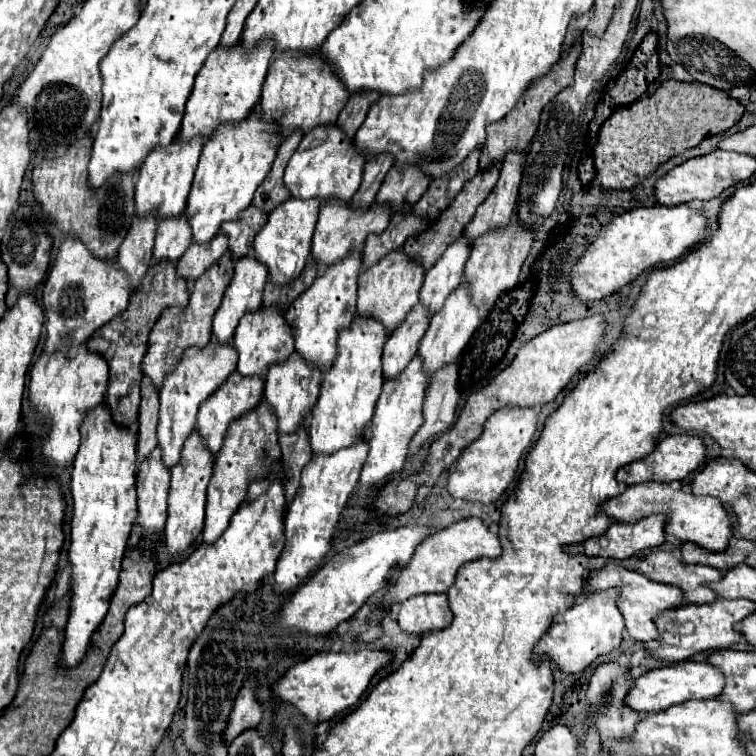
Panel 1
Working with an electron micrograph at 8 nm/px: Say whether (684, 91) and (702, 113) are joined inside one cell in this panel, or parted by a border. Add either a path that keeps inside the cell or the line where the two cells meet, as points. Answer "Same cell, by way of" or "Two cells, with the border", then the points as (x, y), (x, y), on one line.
Same cell, by way of (689, 113)

